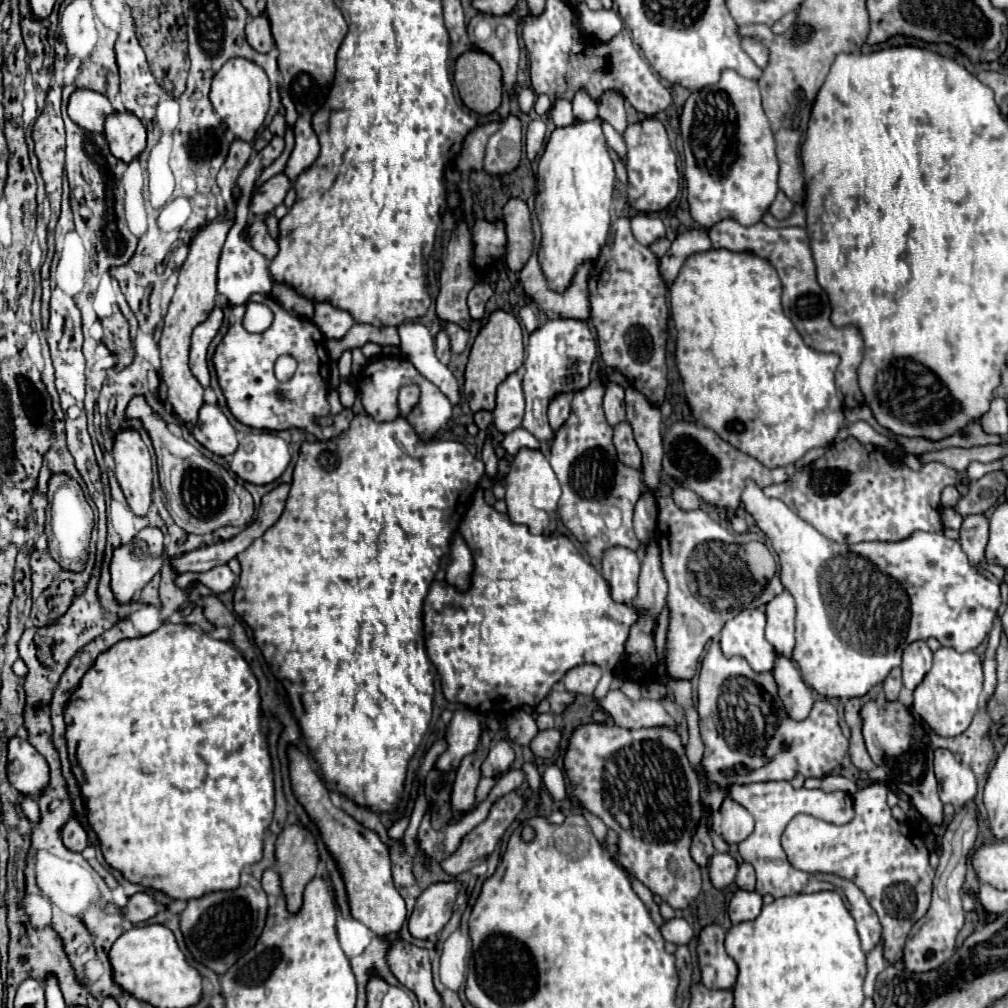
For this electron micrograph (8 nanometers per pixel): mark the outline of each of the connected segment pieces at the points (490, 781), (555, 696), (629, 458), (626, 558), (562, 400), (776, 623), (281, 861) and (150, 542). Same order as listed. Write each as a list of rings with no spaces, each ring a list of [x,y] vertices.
[[[481,778],[479,786],[477,786],[477,802],[483,802],[493,786],[495,786],[495,778]]]
[[[551,692],[551,694],[547,696],[547,700],[549,700],[549,704],[551,704],[551,712],[561,714],[561,712],[565,710],[565,706],[573,702],[573,694],[571,694],[571,692]]]
[[[619,422],[613,426],[613,444],[623,464],[631,468],[641,468],[641,450],[635,444],[633,428],[629,422]]]
[[[611,546],[603,552],[603,576],[613,588],[613,600],[631,604],[637,596],[639,558],[631,548]]]
[[[565,394],[557,396],[549,404],[549,426],[553,428],[553,432],[557,432],[567,422],[569,414],[571,414],[571,400],[569,400],[569,396],[565,396]]]
[[[789,592],[775,596],[767,604],[765,638],[775,646],[777,654],[791,658],[795,648],[795,600]]]
[[[287,824],[277,838],[275,850],[287,908],[297,912],[303,906],[305,886],[315,876],[319,864],[315,836],[301,824]]]
[[[155,526],[143,528],[129,544],[121,544],[111,560],[111,588],[117,600],[135,600],[147,582],[161,570],[163,564],[163,532]]]

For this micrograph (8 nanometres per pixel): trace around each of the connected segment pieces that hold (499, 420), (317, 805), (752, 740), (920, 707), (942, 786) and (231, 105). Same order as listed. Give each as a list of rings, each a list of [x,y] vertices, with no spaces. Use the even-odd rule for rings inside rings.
[[[515,372],[497,388],[497,406],[493,410],[493,424],[501,434],[521,428],[525,414],[525,396],[521,390],[521,372]]]
[[[289,748],[289,760],[291,760],[289,768],[291,768],[293,792],[295,792],[297,800],[305,806],[309,816],[317,822],[317,826],[323,834],[323,840],[327,844],[327,850],[335,856],[335,860],[341,868],[353,918],[363,922],[377,936],[397,934],[407,920],[407,910],[405,910],[405,900],[401,898],[401,894],[393,882],[389,846],[385,846],[379,840],[377,832],[365,828],[355,818],[351,818],[347,812],[343,812],[341,808],[335,808],[331,804],[325,782],[317,774],[307,752]]]
[[[711,642],[701,662],[697,692],[699,728],[705,744],[703,766],[709,778],[709,794],[703,797],[703,806],[719,809],[727,796],[723,790],[735,782],[793,780],[799,772],[805,778],[823,778],[839,766],[847,752],[849,742],[839,728],[839,716],[833,704],[817,700],[807,720],[789,720],[777,696],[773,674],[755,674],[741,656],[727,658],[719,642]]]
[[[939,648],[933,654],[933,668],[925,674],[923,682],[913,692],[913,710],[939,734],[959,736],[969,728],[975,712],[979,710],[983,688],[981,658],[975,652],[959,654],[955,648]]]
[[[935,750],[935,776],[939,780],[939,798],[943,804],[953,804],[961,810],[965,804],[973,802],[977,794],[977,778],[965,768],[951,752]]]
[[[233,58],[223,64],[223,68],[215,74],[213,84],[211,84],[211,94],[209,94],[213,108],[219,112],[223,122],[229,126],[229,130],[245,140],[251,142],[263,124],[267,110],[269,110],[269,78],[261,66],[247,58]]]

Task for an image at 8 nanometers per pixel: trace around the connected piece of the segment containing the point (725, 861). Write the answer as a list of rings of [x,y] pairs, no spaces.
[[[715,854],[711,858],[711,864],[709,864],[709,876],[711,876],[711,882],[717,890],[723,890],[727,888],[729,884],[735,882],[735,874],[737,874],[737,862],[733,856],[729,854]]]

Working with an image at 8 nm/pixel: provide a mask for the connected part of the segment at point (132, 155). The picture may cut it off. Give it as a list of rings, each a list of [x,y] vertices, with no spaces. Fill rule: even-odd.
[[[129,112],[113,114],[109,120],[105,120],[105,138],[109,142],[111,154],[125,164],[137,160],[147,146],[145,126]]]

